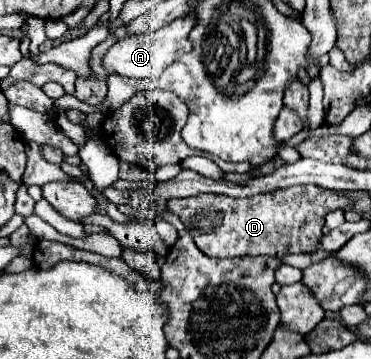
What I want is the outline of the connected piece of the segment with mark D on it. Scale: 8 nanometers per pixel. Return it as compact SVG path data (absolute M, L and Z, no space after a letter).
M314 184L290 186L276 190L272 194L258 194L250 198L230 198L220 194L198 194L192 198L172 198L168 200L170 212L182 218L184 226L190 230L196 246L212 258L234 258L234 256L284 256L284 254L306 254L318 248L318 240L322 238L324 216L332 210L344 210L352 206L354 200L338 194L328 188L318 188Z

